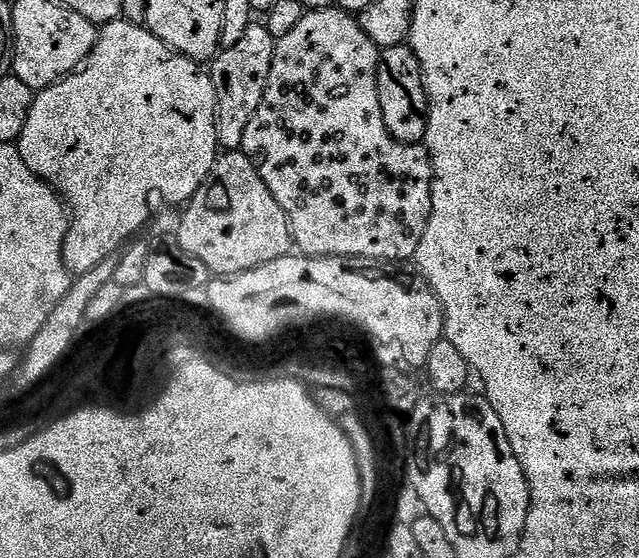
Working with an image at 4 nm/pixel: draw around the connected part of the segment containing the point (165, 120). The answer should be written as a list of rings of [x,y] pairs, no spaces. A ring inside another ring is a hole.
[[[123,18],[113,19],[99,30],[92,53],[88,53],[88,57],[71,75],[65,75],[59,83],[45,87],[35,94],[28,121],[24,121],[24,133],[16,146],[20,157],[24,157],[24,165],[28,165],[28,169],[32,169],[36,177],[40,177],[57,191],[66,204],[70,212],[70,228],[64,241],[64,265],[70,270],[71,276],[83,275],[88,273],[88,269],[100,265],[100,261],[117,256],[137,236],[134,234],[149,221],[157,203],[167,199],[170,203],[185,205],[198,192],[200,185],[204,185],[208,173],[212,173],[212,165],[220,154],[216,137],[216,89],[209,74],[199,64],[164,45],[164,41],[160,41],[160,37],[153,35],[145,25],[130,23]]]

